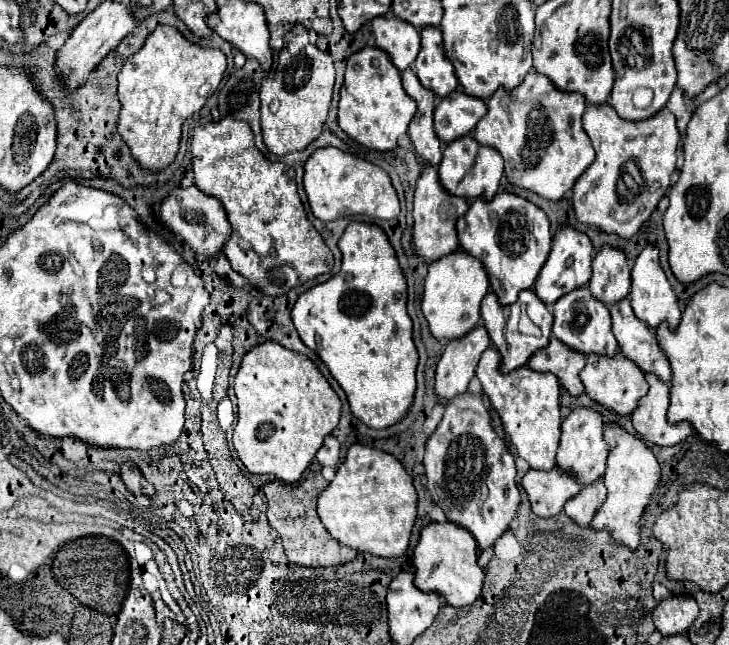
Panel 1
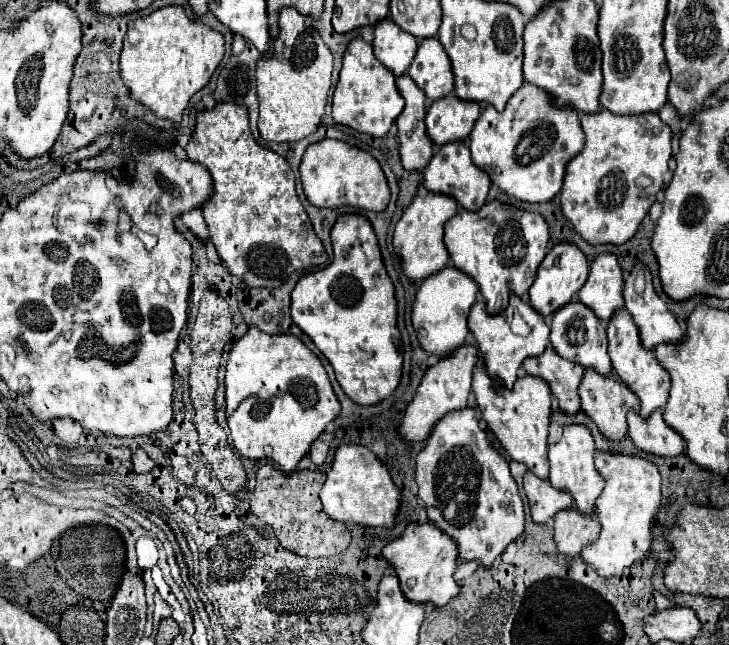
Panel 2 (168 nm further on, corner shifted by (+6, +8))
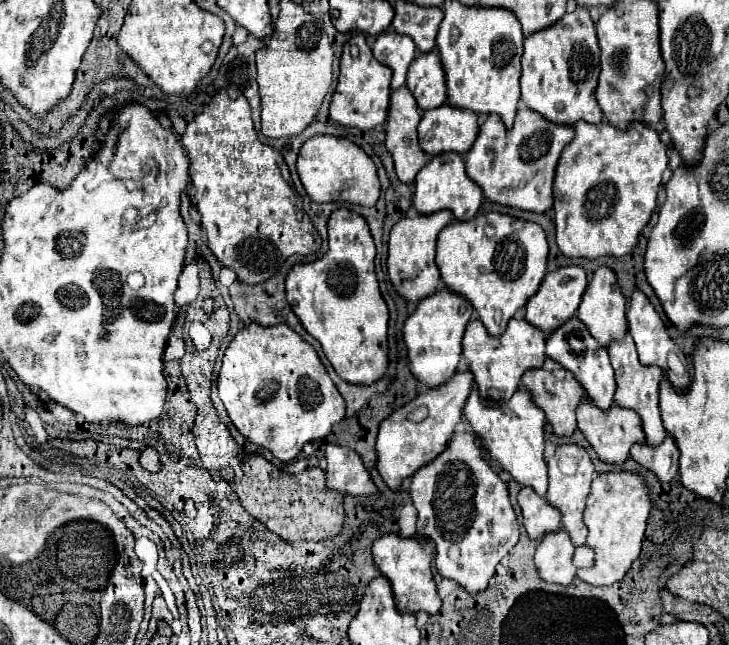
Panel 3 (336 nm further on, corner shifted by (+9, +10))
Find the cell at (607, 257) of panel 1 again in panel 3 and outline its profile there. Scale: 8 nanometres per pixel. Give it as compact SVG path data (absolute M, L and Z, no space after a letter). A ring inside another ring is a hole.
M602 266L592 274L592 280L582 296L580 308L578 308L578 318L586 324L586 328L590 330L590 334L602 344L608 346L612 340L620 340L624 338L626 330L628 330L628 320L626 320L626 298L618 286L616 274L608 268Z

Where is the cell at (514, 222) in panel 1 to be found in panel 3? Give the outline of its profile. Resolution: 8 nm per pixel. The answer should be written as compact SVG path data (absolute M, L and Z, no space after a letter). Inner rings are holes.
M488 212L466 222L456 220L448 224L440 232L436 248L436 264L444 284L472 302L478 310L478 318L492 336L500 336L518 308L536 294L546 274L546 256L548 242L540 224L500 212ZM486 222L492 222L496 228L492 238L486 238L484 234Z

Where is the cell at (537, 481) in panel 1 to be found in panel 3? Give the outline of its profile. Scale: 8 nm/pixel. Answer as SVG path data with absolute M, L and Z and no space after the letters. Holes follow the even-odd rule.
M522 488L518 494L518 504L524 516L524 528L530 538L540 538L546 532L554 532L560 528L558 510L546 502L546 498L538 496L532 488Z

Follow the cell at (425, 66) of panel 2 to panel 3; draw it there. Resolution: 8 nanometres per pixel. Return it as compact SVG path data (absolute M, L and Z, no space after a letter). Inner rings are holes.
M436 50L422 52L412 60L406 76L406 88L414 94L422 110L438 108L446 102L444 86L444 66Z

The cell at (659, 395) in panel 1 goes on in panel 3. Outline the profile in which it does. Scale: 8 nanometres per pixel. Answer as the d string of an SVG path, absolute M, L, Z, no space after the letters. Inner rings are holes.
M666 434L664 442L658 446L644 444L632 444L630 456L644 468L652 470L662 482L670 482L678 474L678 450L676 442Z

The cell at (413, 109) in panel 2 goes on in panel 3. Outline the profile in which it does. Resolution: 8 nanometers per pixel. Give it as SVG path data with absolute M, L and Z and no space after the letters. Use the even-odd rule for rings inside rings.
M406 86L396 88L390 96L390 114L388 114L388 124L386 124L386 148L394 158L396 174L402 182L414 182L418 170L428 162L426 152L418 146L418 132L416 132L418 122L420 122L420 110L418 110L416 98Z

